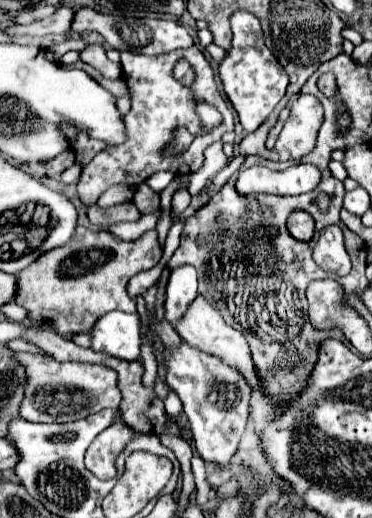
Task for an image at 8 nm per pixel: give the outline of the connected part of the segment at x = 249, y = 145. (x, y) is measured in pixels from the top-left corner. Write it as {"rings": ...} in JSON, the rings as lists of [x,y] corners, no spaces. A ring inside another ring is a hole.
{"rings":[[[272,111],[272,115],[254,131],[254,133],[246,133],[244,135],[244,139],[240,141],[240,149],[238,149],[238,155],[252,155],[252,153],[256,153],[256,155],[262,155],[262,157],[266,157],[268,155],[268,149],[266,149],[266,135],[268,135],[268,131],[274,127],[274,123],[276,123],[276,119],[278,119],[278,113],[276,111]]]}

